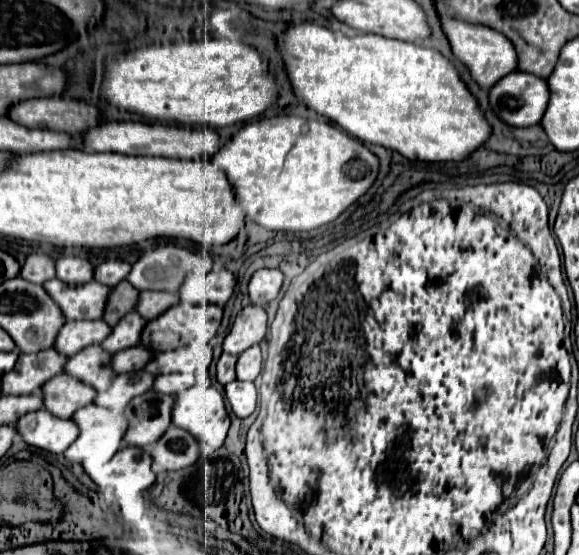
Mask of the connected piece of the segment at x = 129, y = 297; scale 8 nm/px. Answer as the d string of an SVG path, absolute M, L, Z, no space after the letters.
M127 280L119 282L119 286L115 286L109 294L103 320L113 328L127 312L135 310L137 302L139 302L139 290L127 284Z

